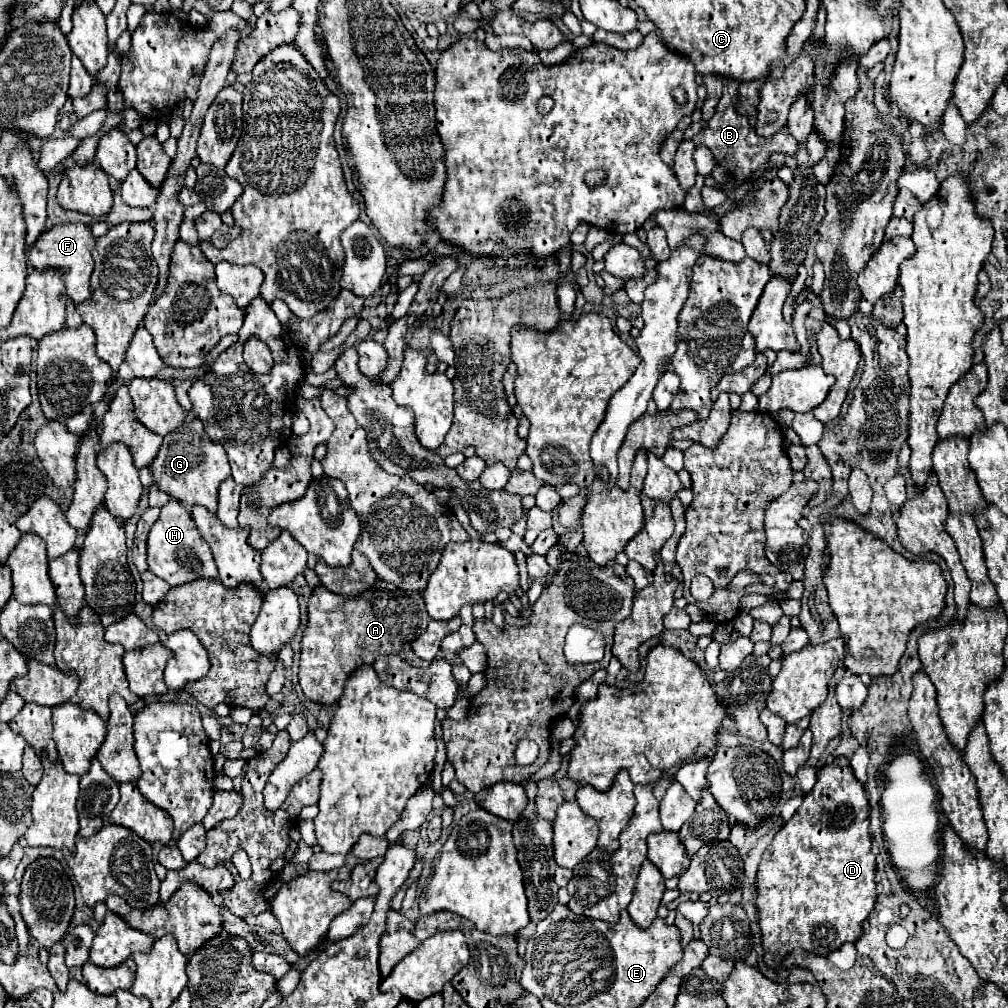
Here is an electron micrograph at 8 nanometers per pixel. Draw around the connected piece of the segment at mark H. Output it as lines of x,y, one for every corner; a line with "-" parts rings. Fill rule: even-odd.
171,500
161,508
161,514
149,532
147,562
149,562
149,570
155,576
163,578
169,586
181,586
199,578
219,580
219,572
207,542
199,536
199,530
191,520
191,512
177,500

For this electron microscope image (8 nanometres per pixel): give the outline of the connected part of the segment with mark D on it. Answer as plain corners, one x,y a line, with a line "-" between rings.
841,758
841,766
827,764
819,770
817,782
809,794
805,794
803,804
793,814
789,822
777,832
769,848
765,850
755,886
757,886
757,912
759,926
763,934
765,964
771,970
779,970
777,964
785,960
795,948
813,952
817,956
827,956
829,952
841,948
845,942
855,942
861,936
861,924
875,906
875,856
871,854
869,836
869,804
863,784
855,778
849,760

